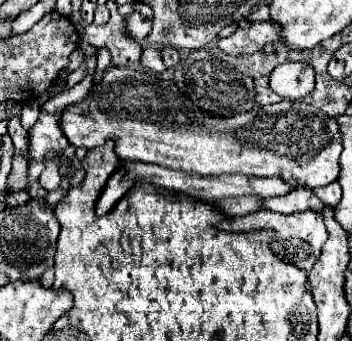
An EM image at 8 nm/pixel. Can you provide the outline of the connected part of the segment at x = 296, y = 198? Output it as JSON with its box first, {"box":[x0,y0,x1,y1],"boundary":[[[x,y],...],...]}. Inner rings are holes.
{"box":[263,189,325,213],"boundary":[[[295,189],[285,197],[271,197],[271,199],[263,199],[263,207],[267,207],[269,211],[277,211],[277,213],[297,213],[297,211],[305,211],[305,209],[323,209],[325,205],[315,197],[315,193],[311,189]]]}

